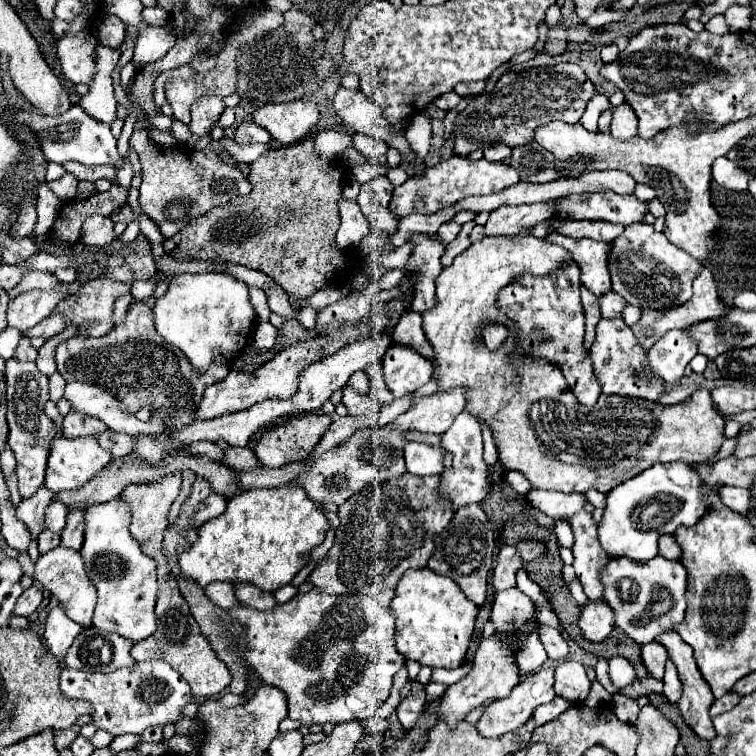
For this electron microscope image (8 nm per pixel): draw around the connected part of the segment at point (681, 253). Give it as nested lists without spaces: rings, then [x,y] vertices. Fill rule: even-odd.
[[[645,222],[625,226],[625,232],[621,232],[621,236],[611,242],[609,250],[613,290],[619,292],[629,304],[641,308],[663,310],[685,304],[693,294],[691,284],[701,266],[703,264],[699,260],[693,260],[693,256],[669,242],[663,232],[655,234],[655,230]]]

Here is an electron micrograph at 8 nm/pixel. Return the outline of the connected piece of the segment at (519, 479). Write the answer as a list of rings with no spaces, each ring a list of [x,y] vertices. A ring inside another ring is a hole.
[[[509,470],[507,472],[507,482],[513,486],[513,490],[517,494],[527,494],[527,490],[531,488],[529,482],[527,482],[527,478],[521,472],[517,472],[517,470]]]

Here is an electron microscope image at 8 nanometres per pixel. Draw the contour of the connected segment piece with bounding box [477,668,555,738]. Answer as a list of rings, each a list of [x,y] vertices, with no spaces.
[[[541,668],[533,676],[527,676],[521,684],[517,684],[507,698],[501,698],[501,700],[487,704],[481,720],[477,722],[477,730],[487,738],[497,738],[501,734],[507,734],[519,726],[523,726],[523,720],[529,719],[535,707],[545,704],[545,702],[551,702],[555,698],[553,672],[555,672],[553,668]]]

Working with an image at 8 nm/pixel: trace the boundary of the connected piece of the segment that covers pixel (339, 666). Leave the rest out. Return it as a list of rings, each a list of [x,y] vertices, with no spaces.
[[[311,588],[285,604],[277,604],[271,612],[253,610],[245,604],[237,604],[227,612],[243,628],[243,662],[263,680],[263,684],[271,684],[287,696],[287,716],[297,720],[301,726],[325,726],[371,718],[385,704],[393,686],[393,676],[405,662],[393,640],[395,618],[391,610],[383,608],[377,600],[365,600],[361,596],[333,596],[319,588]]]

